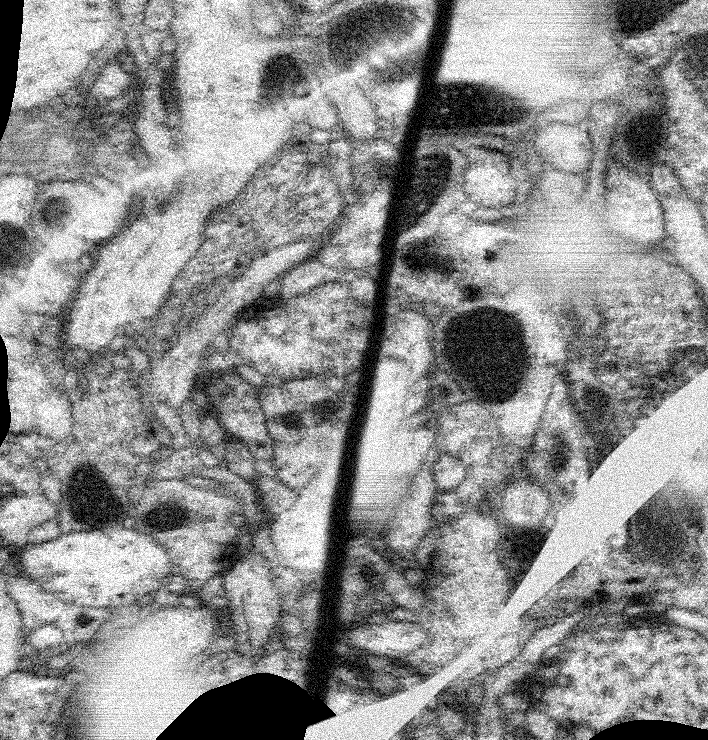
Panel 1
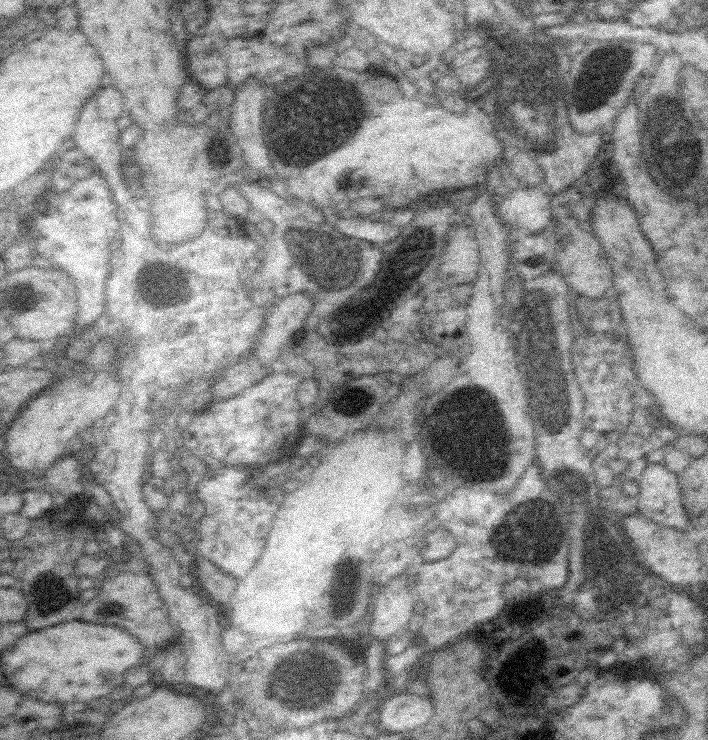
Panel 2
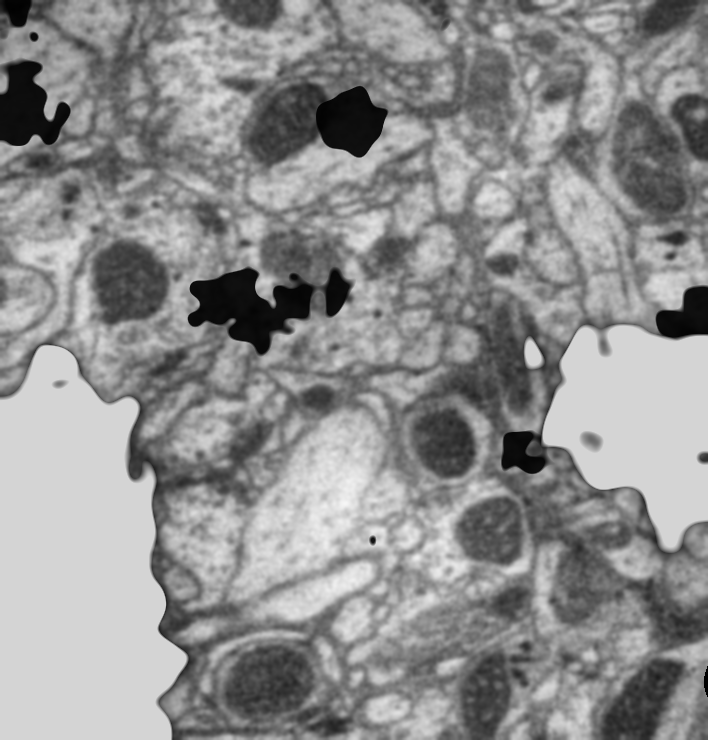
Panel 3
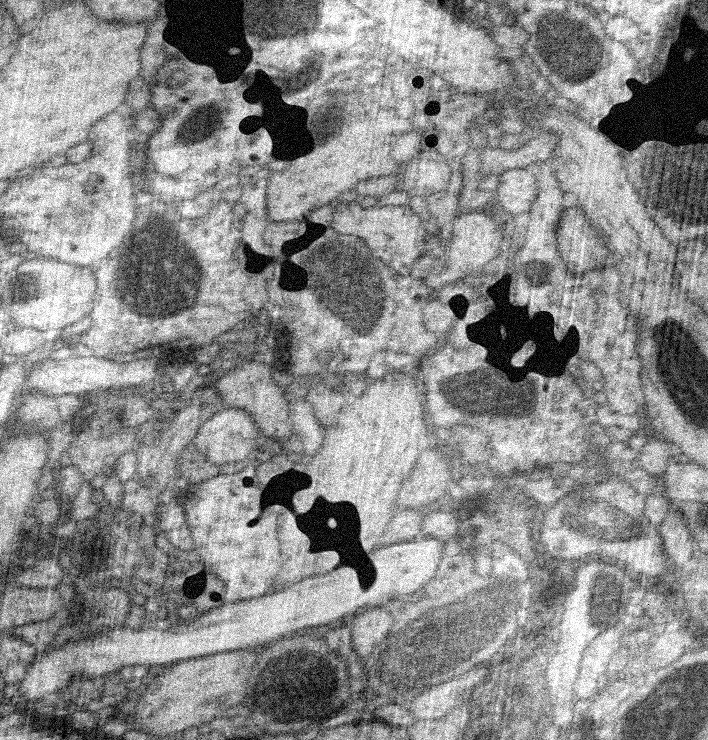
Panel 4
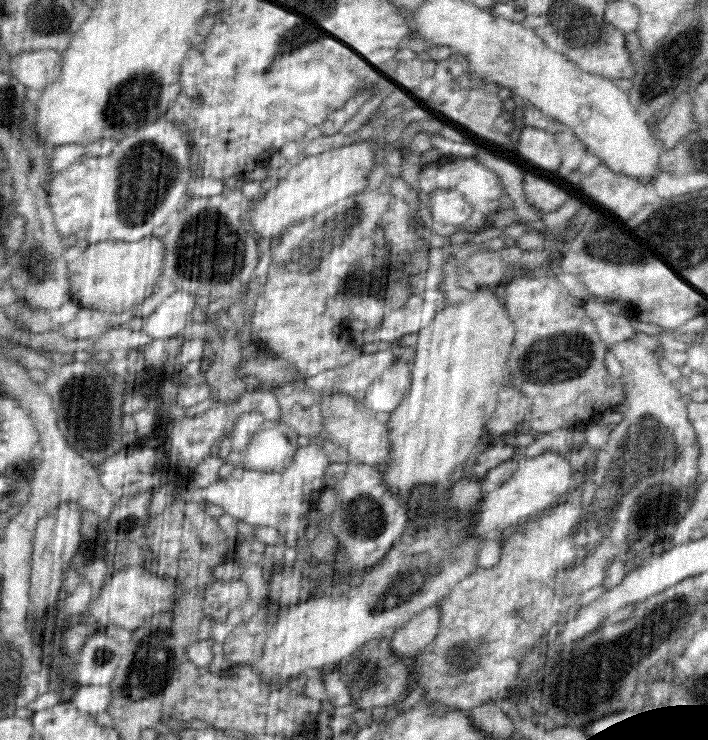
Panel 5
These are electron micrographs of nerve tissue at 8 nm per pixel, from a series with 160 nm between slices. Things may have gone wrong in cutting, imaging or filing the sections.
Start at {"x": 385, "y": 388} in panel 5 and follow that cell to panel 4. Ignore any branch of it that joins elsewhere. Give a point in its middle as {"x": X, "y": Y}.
{"x": 303, "y": 421}

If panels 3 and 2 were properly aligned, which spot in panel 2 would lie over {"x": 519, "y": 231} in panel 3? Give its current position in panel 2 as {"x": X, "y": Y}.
{"x": 549, "y": 232}

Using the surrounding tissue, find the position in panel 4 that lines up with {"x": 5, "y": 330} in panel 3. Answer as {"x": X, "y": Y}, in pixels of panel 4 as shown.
{"x": 35, "y": 331}

